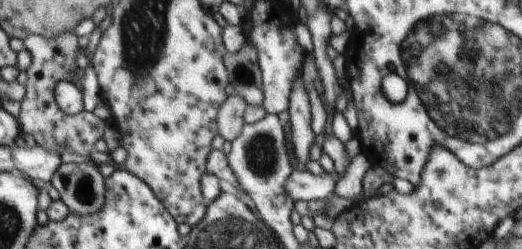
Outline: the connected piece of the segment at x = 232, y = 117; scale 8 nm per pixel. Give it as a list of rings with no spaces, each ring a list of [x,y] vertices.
[[[234,93],[226,98],[218,110],[217,128],[219,135],[226,141],[234,141],[240,135],[245,126],[244,111],[246,111],[246,107],[247,103],[244,99]]]

